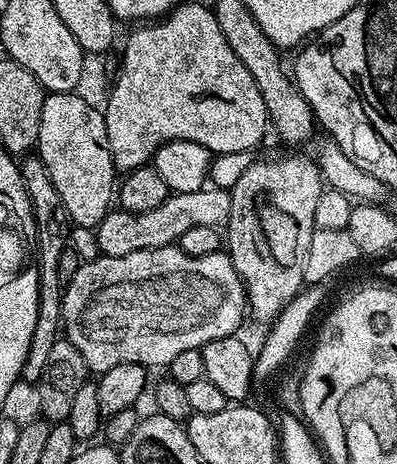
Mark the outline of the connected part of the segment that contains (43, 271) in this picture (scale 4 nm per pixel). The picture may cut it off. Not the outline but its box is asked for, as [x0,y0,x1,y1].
[19,156,66,383]

